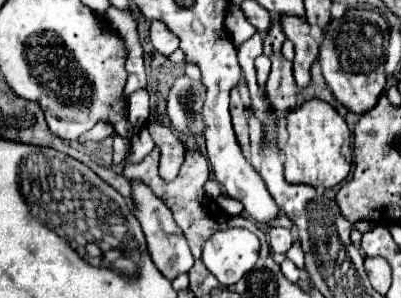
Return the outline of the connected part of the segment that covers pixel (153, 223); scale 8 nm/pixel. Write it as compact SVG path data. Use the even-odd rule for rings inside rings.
M130 180L130 186L132 186L132 210L134 210L134 214L142 226L142 232L146 236L146 244L148 244L152 262L168 280L174 280L176 276L186 274L194 266L194 258L188 248L188 242L184 238L184 232L172 218L170 208L160 198L156 198L152 194L150 186L144 186L140 180Z

